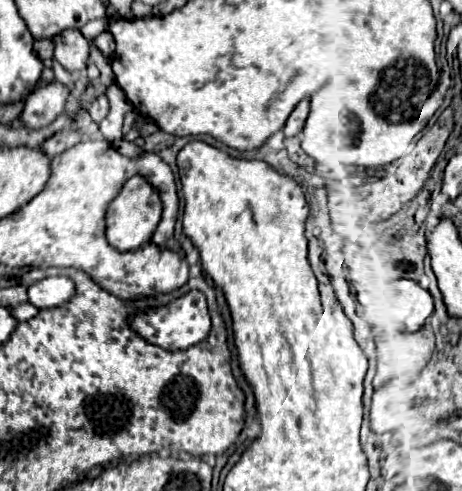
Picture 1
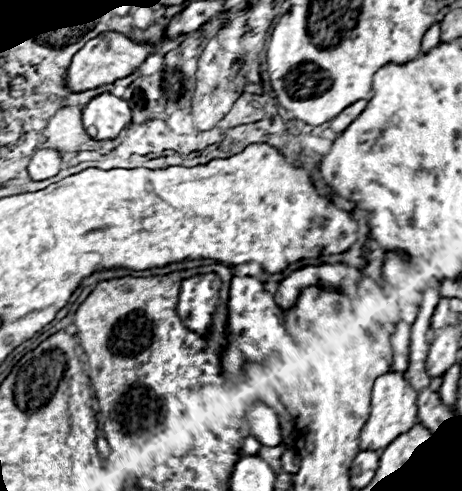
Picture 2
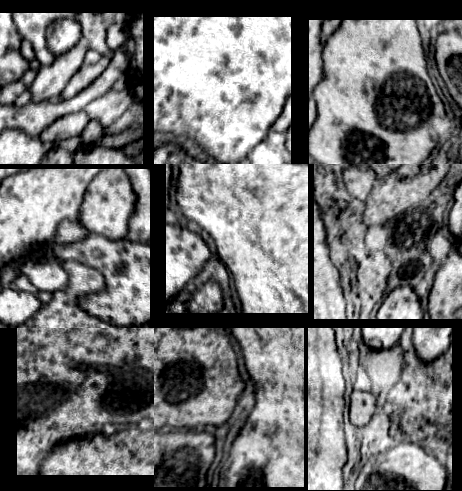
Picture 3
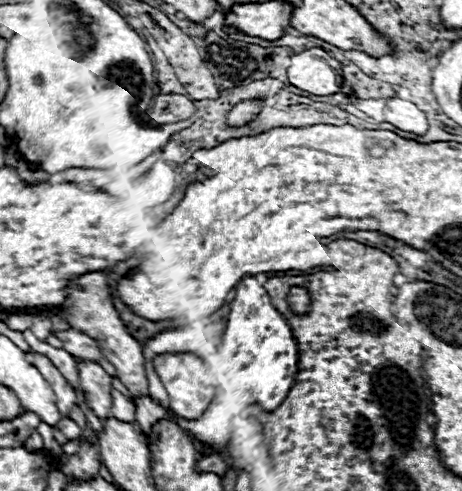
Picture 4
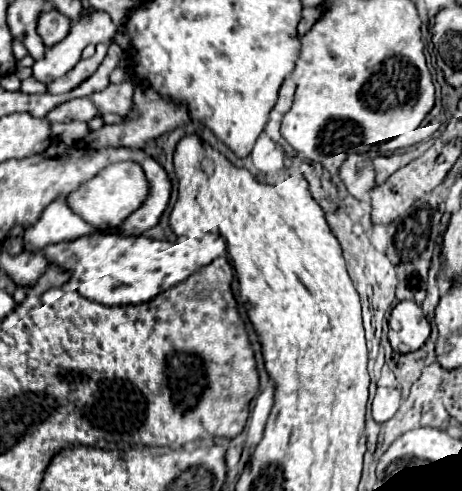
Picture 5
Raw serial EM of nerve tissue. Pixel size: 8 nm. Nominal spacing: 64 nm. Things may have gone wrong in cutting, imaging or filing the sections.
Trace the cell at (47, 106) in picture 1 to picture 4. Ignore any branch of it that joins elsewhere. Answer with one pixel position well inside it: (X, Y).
(4, 361)

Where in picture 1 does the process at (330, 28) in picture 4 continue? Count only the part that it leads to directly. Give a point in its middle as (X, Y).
(460, 275)

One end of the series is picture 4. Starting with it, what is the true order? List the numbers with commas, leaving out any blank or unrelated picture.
4, 5, 3, 2, 1

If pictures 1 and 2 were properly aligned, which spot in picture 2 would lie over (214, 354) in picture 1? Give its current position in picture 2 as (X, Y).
(163, 281)

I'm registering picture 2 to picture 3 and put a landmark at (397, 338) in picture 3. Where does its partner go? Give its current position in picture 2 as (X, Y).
(84, 110)

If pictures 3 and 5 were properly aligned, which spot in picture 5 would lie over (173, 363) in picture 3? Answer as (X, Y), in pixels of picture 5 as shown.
(175, 353)

